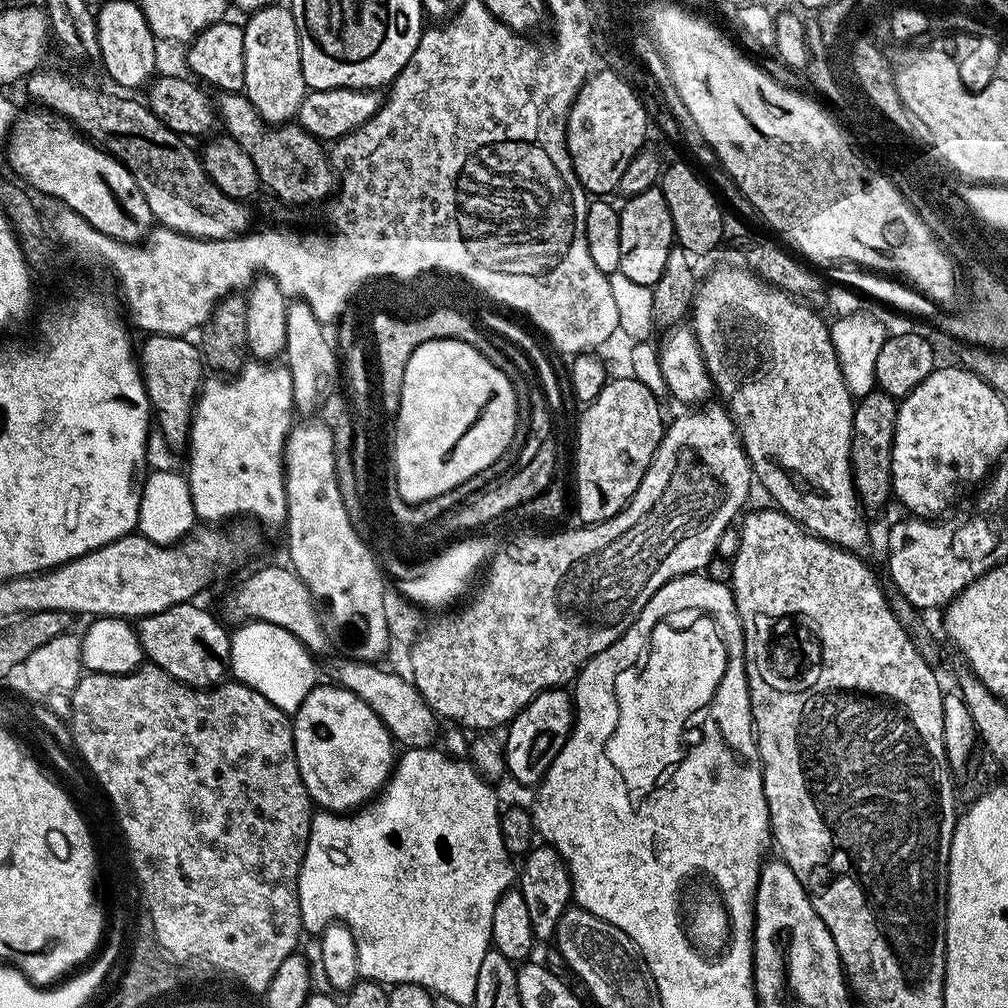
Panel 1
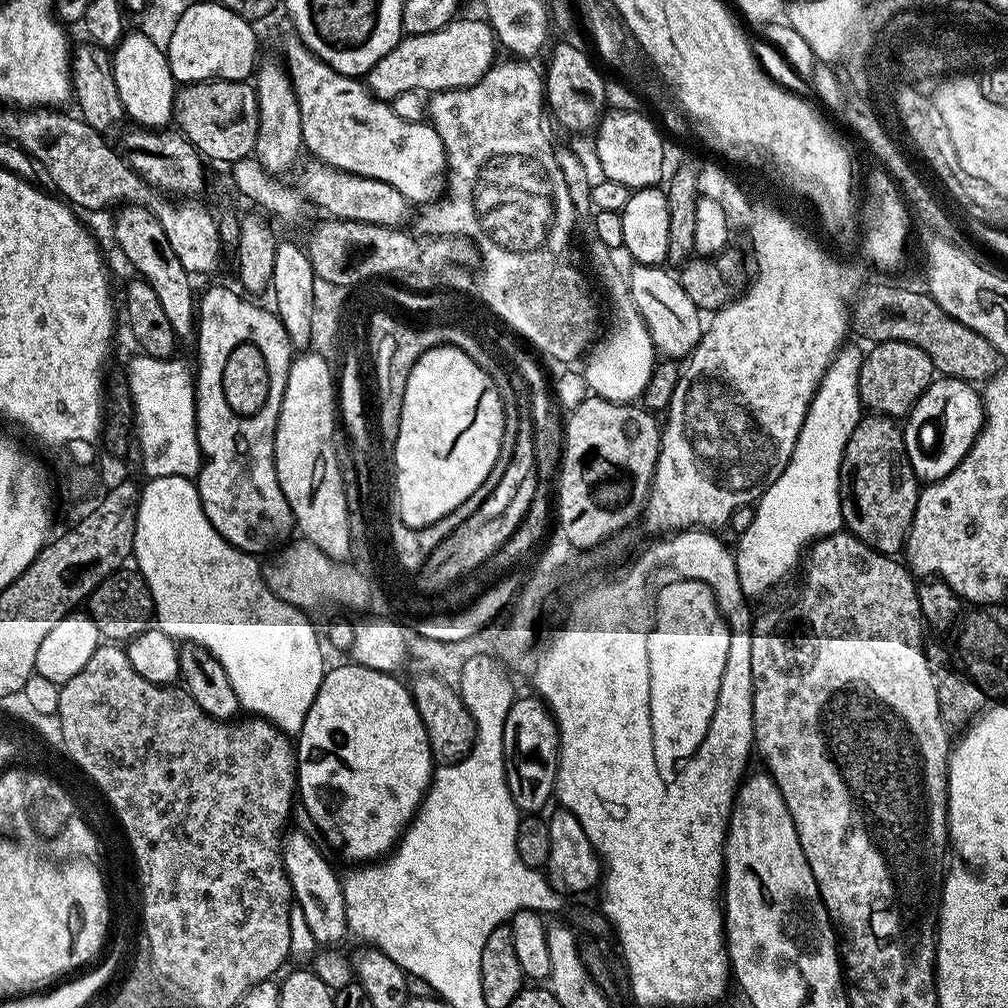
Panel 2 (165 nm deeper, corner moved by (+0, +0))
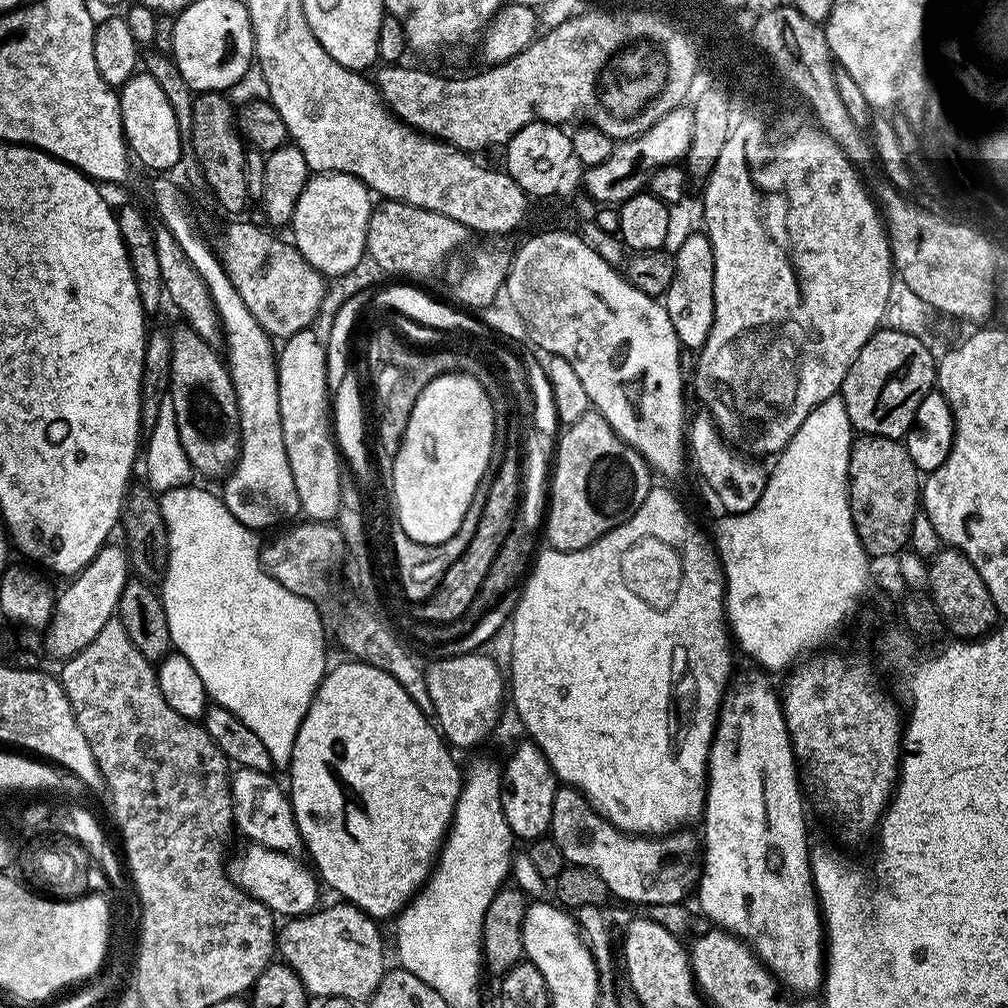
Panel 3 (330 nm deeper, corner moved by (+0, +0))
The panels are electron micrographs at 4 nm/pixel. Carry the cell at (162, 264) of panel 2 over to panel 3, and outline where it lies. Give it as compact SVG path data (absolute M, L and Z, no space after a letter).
M187 326L179 327L173 330L172 341L170 341L172 357L168 367L168 383L174 414L177 416L182 449L185 450L186 458L199 475L201 472L204 476L224 478L232 471L232 467L236 465L236 460L240 456L240 415L236 391L221 353L219 356L216 353L217 349L200 338L194 329Z

